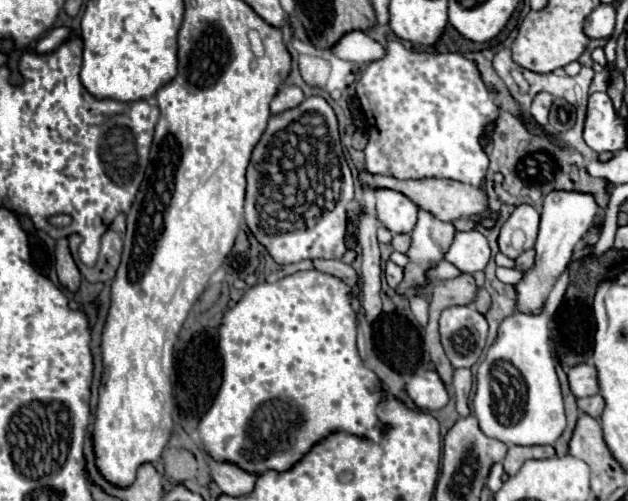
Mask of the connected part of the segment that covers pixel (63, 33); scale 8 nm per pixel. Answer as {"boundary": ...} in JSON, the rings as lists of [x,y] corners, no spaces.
{"boundary":[[[52,28],[44,38],[38,40],[36,52],[38,52],[38,54],[44,54],[44,52],[56,50],[56,48],[68,38],[68,32],[70,32],[68,28]]]}

